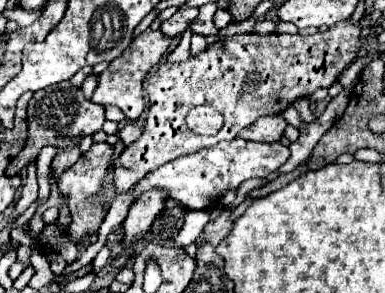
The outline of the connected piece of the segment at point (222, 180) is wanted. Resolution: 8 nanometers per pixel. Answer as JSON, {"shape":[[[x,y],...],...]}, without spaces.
{"shape":[[[233,138],[229,142],[223,140],[217,146],[199,150],[195,154],[179,156],[173,162],[167,162],[167,164],[159,166],[157,170],[151,170],[131,190],[119,192],[115,196],[115,200],[111,202],[111,208],[109,208],[109,212],[107,212],[107,216],[105,216],[105,220],[103,220],[103,224],[99,228],[97,241],[89,245],[73,264],[68,265],[62,275],[68,276],[92,262],[104,246],[109,232],[123,224],[123,220],[127,216],[127,208],[141,194],[151,192],[151,190],[161,190],[161,192],[167,194],[167,198],[175,200],[185,210],[209,210],[209,208],[213,208],[219,202],[219,198],[225,192],[235,190],[247,178],[255,178],[255,176],[265,178],[265,176],[271,176],[273,172],[279,170],[279,166],[285,164],[287,158],[289,158],[289,148],[285,148],[281,142],[251,142],[251,140],[243,140],[243,138]]]}

